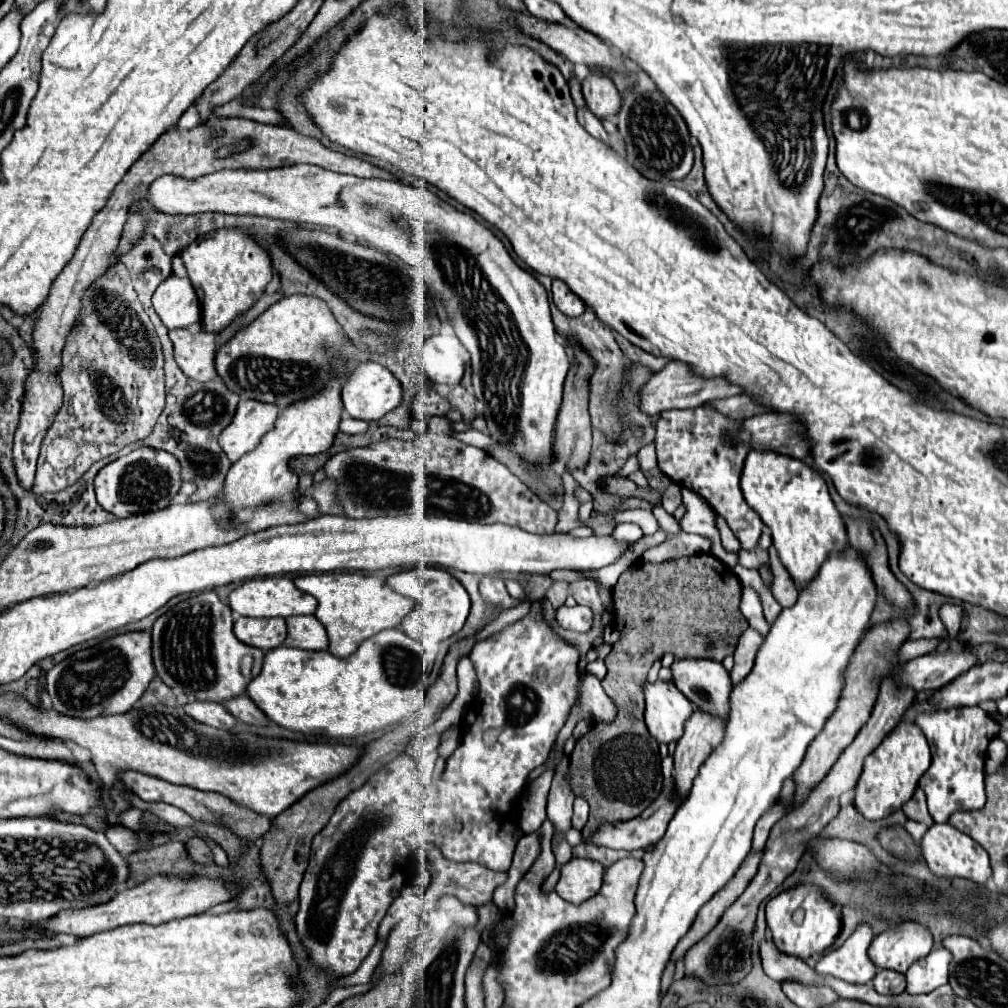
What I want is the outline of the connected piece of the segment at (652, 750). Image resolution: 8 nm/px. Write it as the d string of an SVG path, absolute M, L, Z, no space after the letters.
M699 554L699 556L669 560L663 564L639 564L639 566L643 570L639 570L637 574L623 574L613 588L617 616L611 624L619 630L621 638L617 644L611 646L611 652L605 658L607 676L603 680L603 688L611 698L615 698L615 704L619 708L617 718L611 724L603 722L593 724L591 732L575 744L569 756L571 764L567 772L567 782L573 794L585 798L591 806L589 822L581 830L585 842L605 822L613 824L637 818L659 796L663 788L659 742L649 734L643 722L643 708L645 708L643 684L647 682L647 672L653 660L659 660L663 654L671 652L675 654L675 658L709 658L721 662L725 656L731 656L735 652L739 636L749 628L747 620L739 610L741 582L733 574L733 570L725 568L723 562L717 560L713 554Z

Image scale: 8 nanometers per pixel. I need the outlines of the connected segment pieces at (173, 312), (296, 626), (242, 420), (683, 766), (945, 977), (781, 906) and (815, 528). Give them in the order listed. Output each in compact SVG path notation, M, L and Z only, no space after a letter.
M169 276L155 290L153 308L169 330L187 328L195 322L201 322L199 298L197 298L189 278Z
M289 616L287 620L285 646L303 650L327 650L329 640L323 624L315 616Z
M241 400L235 418L219 436L219 444L227 458L237 462L243 454L255 450L261 436L273 428L277 412L277 406L255 400Z
M693 710L691 720L687 720L685 734L679 738L675 748L675 790L679 798L685 798L691 790L691 784L701 768L701 764L709 758L715 746L721 744L725 734L725 722L719 718L711 718L703 714L703 710Z
M935 948L927 958L921 958L907 970L907 992L909 994L929 994L931 990L949 982L949 962L951 954L945 948Z
M797 884L767 902L767 926L771 928L773 942L779 950L807 960L809 956L821 954L833 944L841 930L841 918L835 910L835 904L819 886Z
M751 450L745 460L741 490L747 504L771 528L773 546L795 582L807 584L813 580L829 552L845 548L845 524L829 496L827 482L805 462L783 458L783 454L759 454L759 450Z

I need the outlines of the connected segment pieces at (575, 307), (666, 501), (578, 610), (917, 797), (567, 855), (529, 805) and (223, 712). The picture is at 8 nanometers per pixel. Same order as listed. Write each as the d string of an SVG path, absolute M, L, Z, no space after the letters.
M553 280L553 302L567 316L581 316L587 310L587 304L559 280Z
M677 484L667 486L667 488L665 488L665 492L663 492L663 508L665 508L669 514L673 514L673 512L675 512L675 508L677 508L679 504L681 504L679 486L677 486Z
M561 606L557 608L557 622L561 628L573 632L587 632L593 624L593 612L587 606Z
M917 788L915 794L911 796L911 800L903 804L903 812L907 814L909 820L915 820L915 822L923 822L923 824L927 824L927 826L933 826L933 818L931 818L929 812L927 812L925 794L923 794L921 788Z
M553 838L553 854L555 854L557 866L563 866L565 862L571 860L571 846L565 842L565 838L561 838L561 840Z
M545 772L541 774L527 792L525 802L521 804L519 810L519 828L529 834L539 830L539 826L545 822L545 804L547 804L547 794L551 788L551 780L553 780L553 772Z
M189 702L185 704L185 712L197 722L213 726L213 728L231 730L235 726L235 718L219 702Z

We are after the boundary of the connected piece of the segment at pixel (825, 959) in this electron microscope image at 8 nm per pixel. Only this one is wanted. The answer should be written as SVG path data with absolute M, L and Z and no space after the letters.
M867 924L857 926L841 948L821 956L821 960L815 964L815 972L851 984L867 984L877 974L877 966L867 956L871 940L871 928Z

